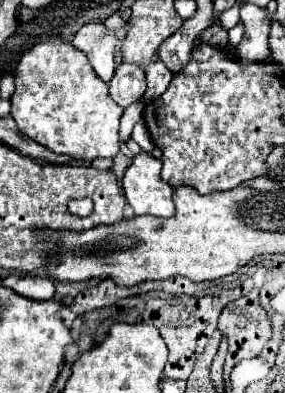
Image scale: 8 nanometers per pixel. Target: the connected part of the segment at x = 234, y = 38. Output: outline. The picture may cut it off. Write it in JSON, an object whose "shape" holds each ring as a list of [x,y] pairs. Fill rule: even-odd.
{"shape":[[[239,21],[235,27],[231,27],[229,31],[229,47],[237,47],[239,43],[241,43],[241,39],[243,39],[243,33],[245,33],[245,25],[243,25],[243,21]]]}

